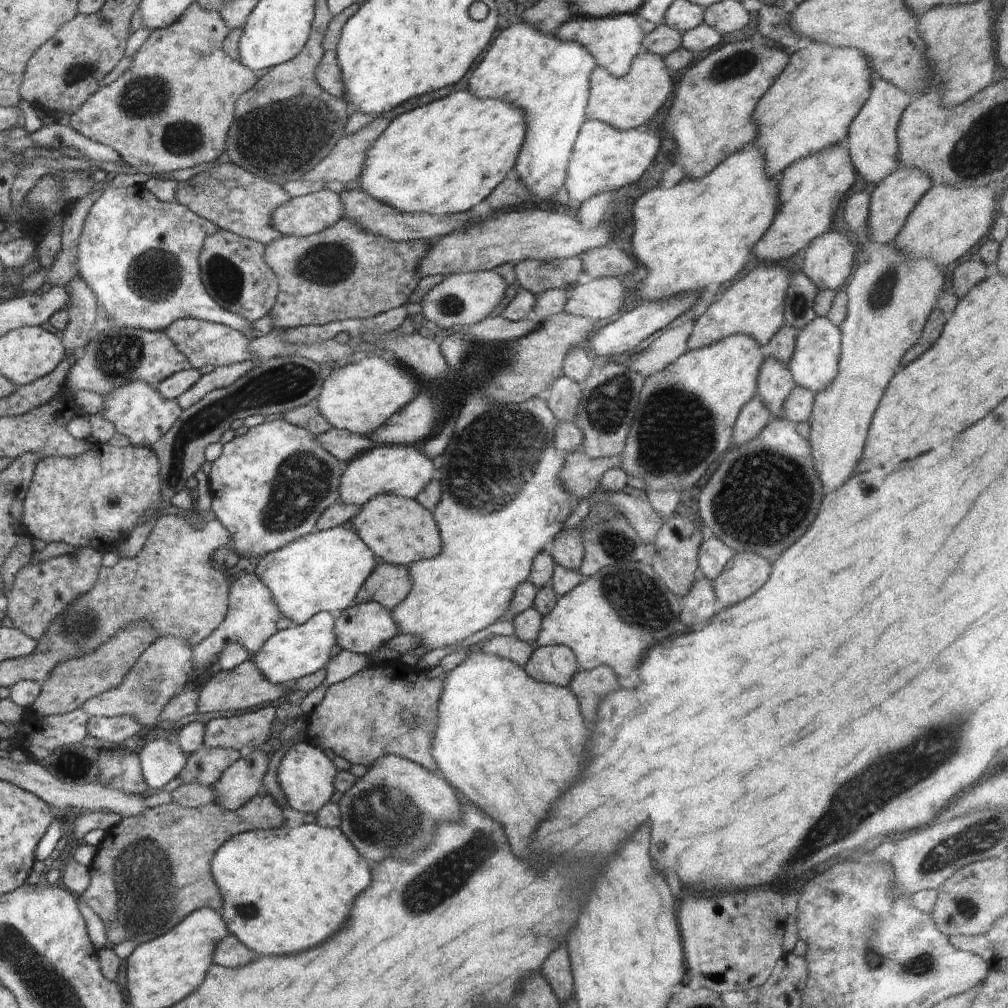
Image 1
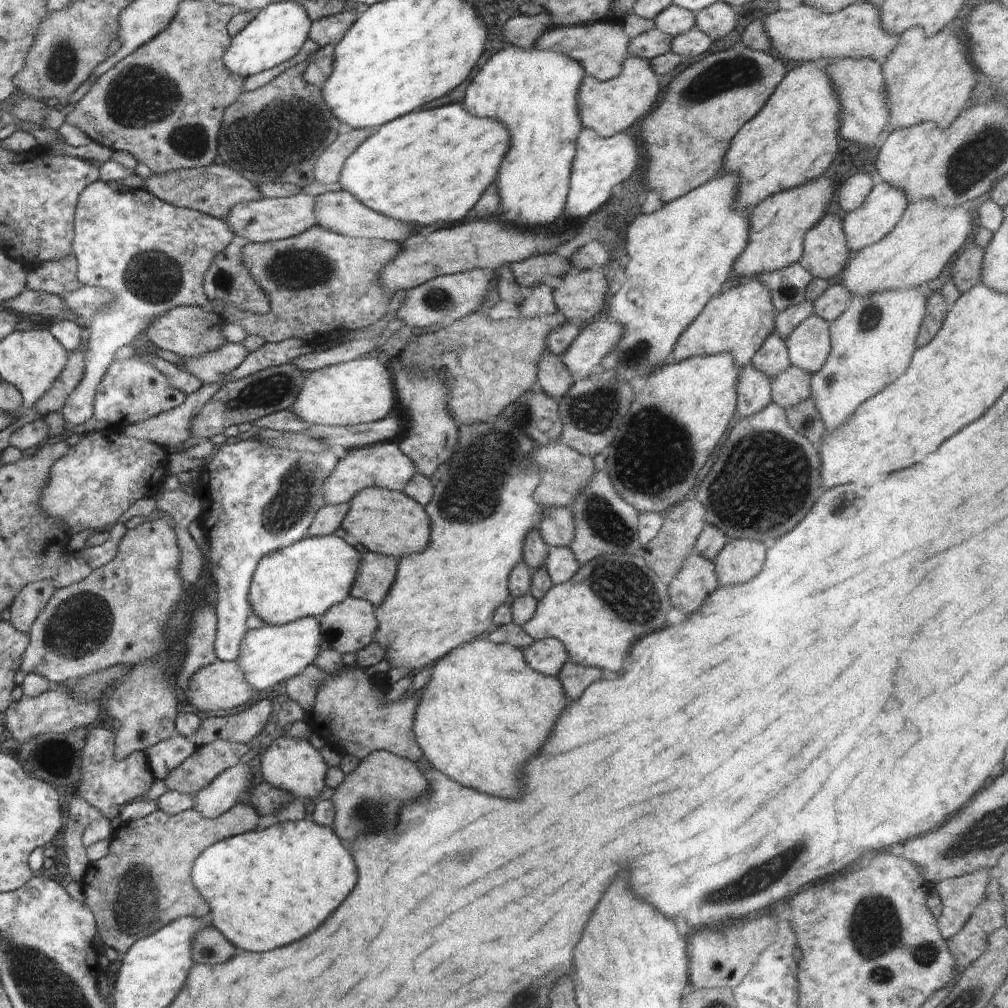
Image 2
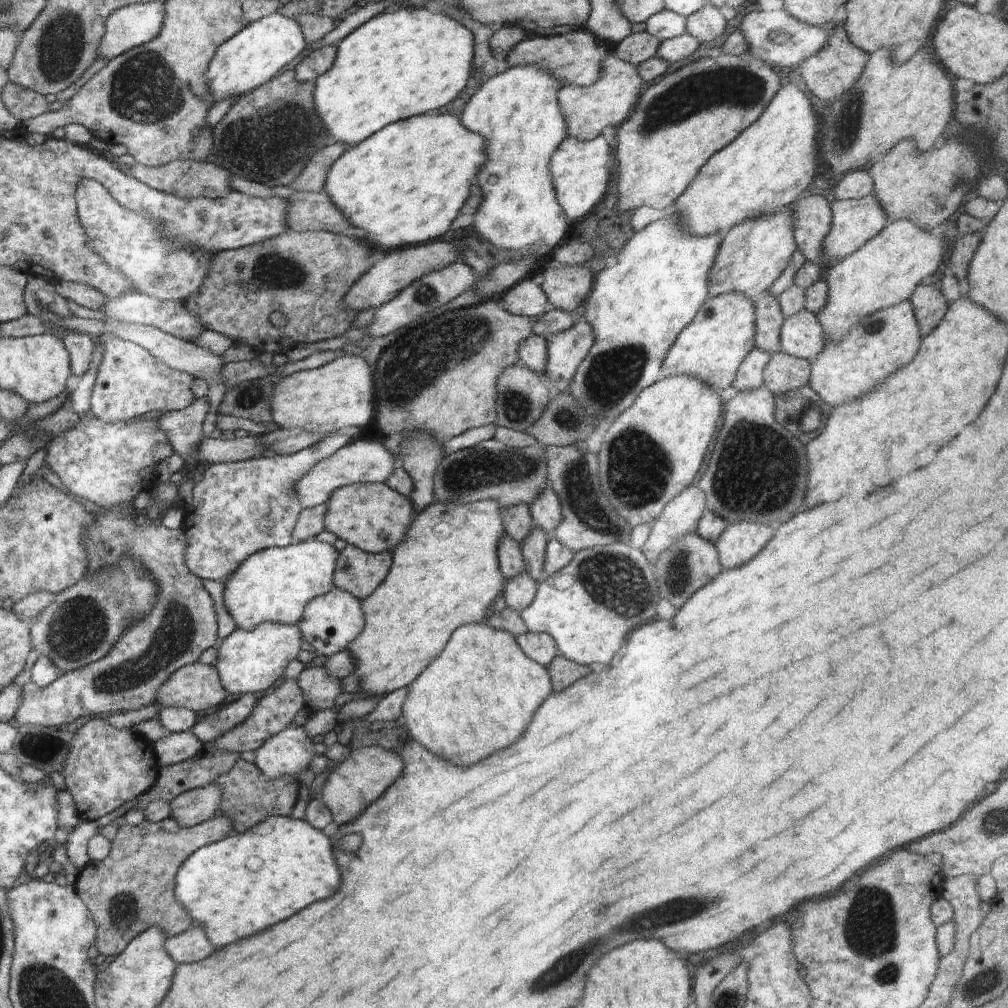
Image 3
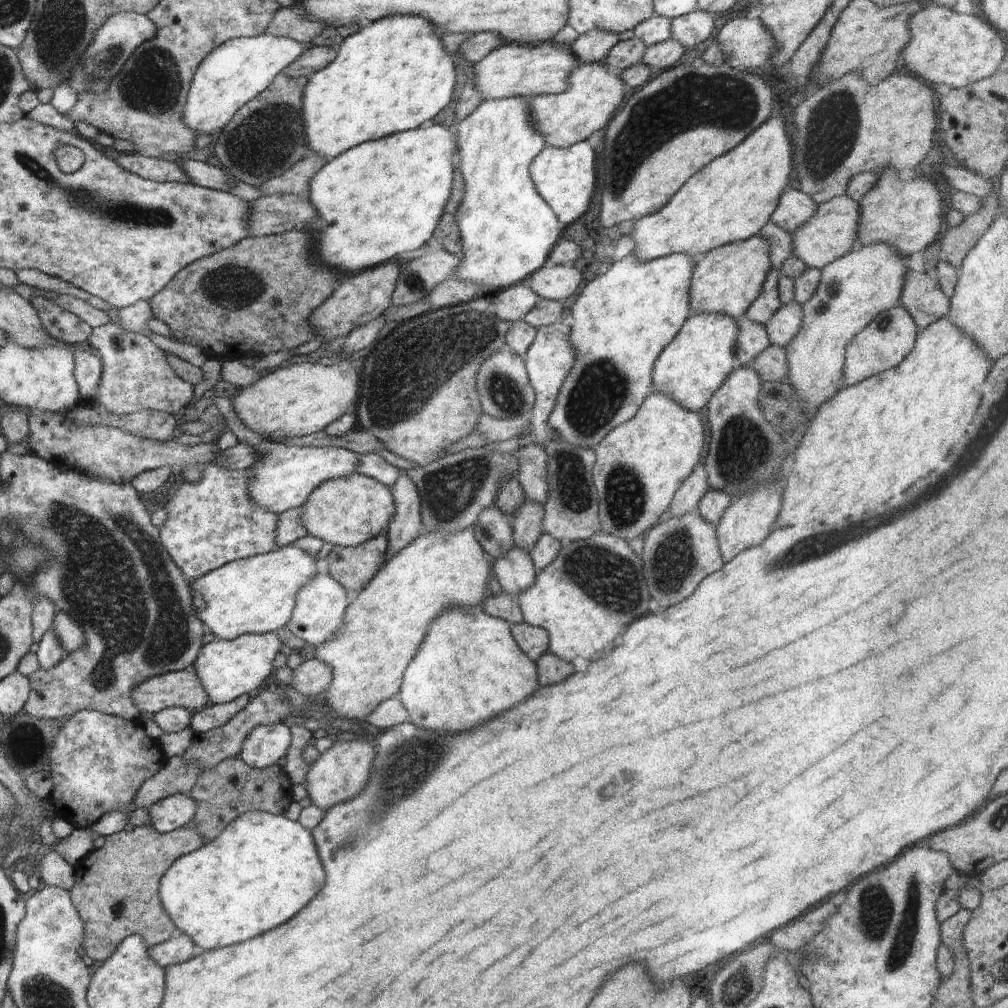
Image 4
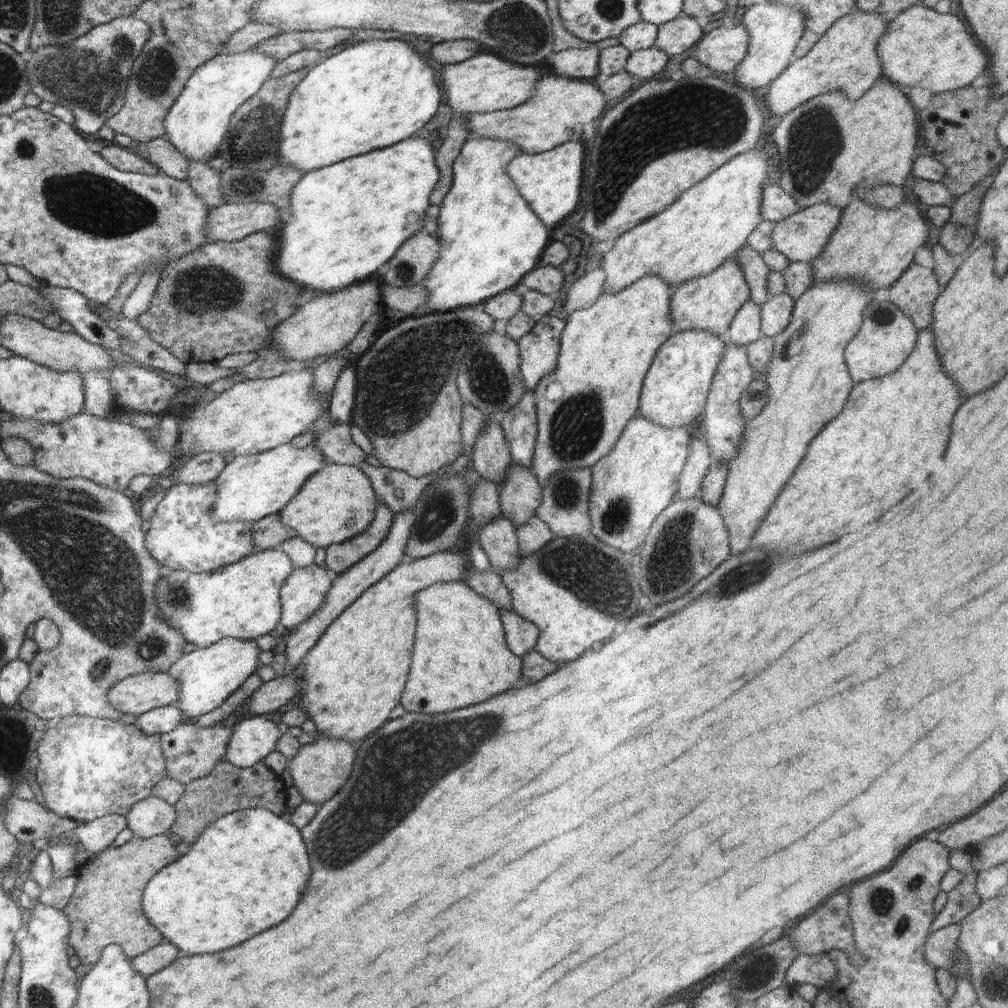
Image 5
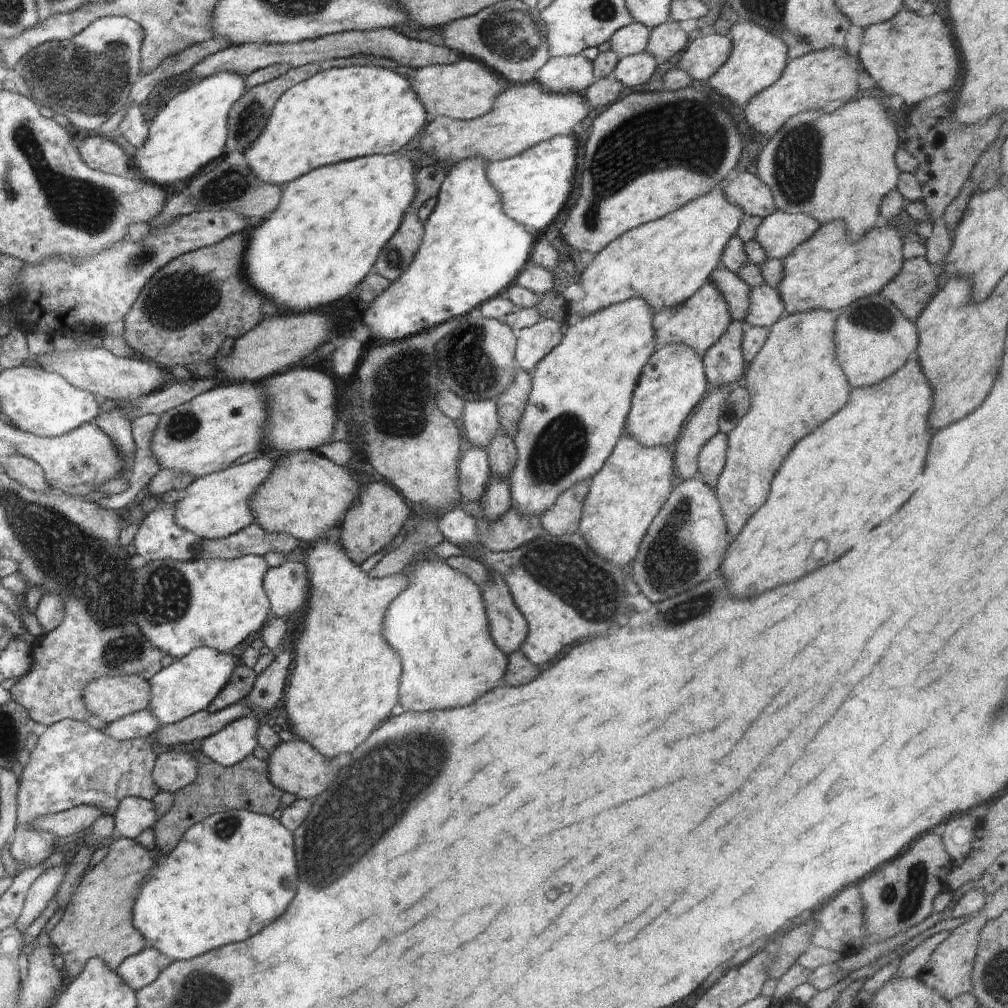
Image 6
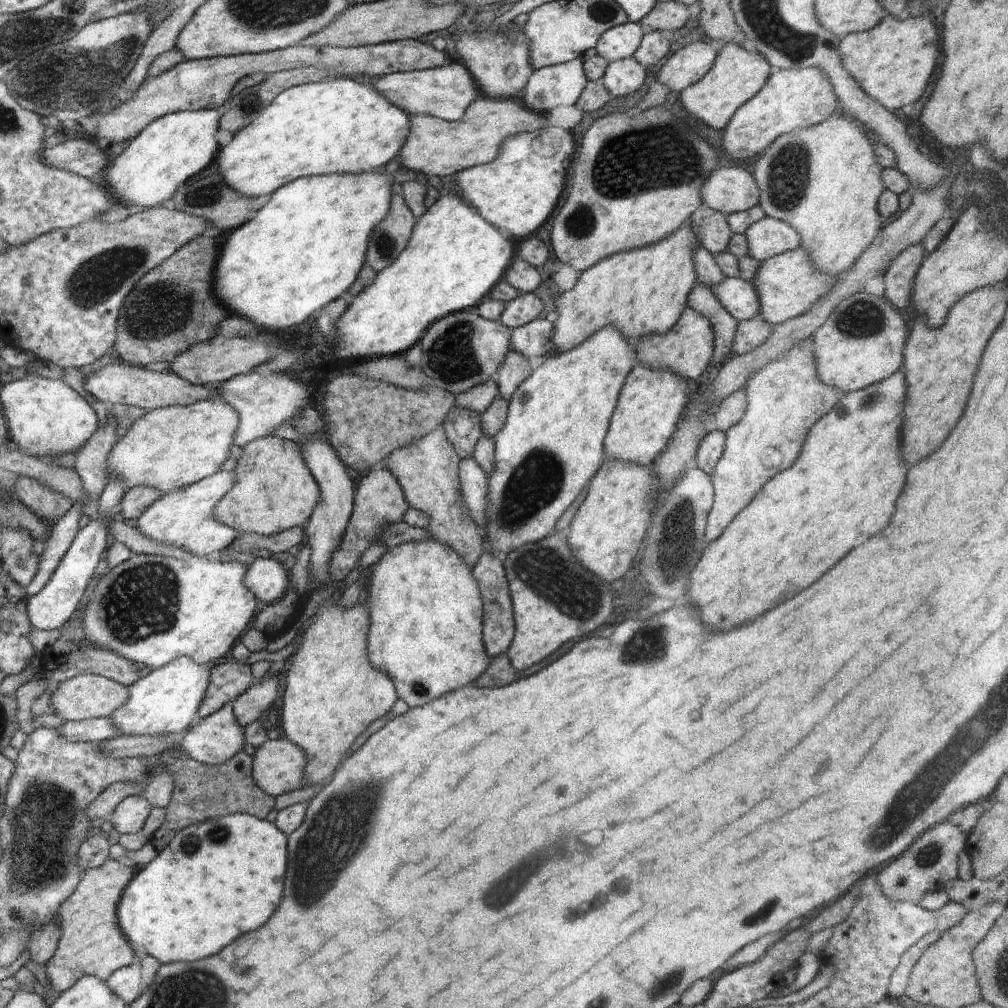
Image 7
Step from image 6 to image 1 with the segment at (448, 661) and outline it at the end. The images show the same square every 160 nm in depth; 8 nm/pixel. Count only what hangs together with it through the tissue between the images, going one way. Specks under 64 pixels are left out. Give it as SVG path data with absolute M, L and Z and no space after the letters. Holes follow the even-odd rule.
M482 651L469 653L455 669L444 675L431 738L432 758L464 801L476 805L485 815L502 824L514 856L528 858L528 844L534 828L546 816L550 804L578 778L584 766L584 744L592 730L581 715L578 699L568 687L541 683L534 680L525 667Z

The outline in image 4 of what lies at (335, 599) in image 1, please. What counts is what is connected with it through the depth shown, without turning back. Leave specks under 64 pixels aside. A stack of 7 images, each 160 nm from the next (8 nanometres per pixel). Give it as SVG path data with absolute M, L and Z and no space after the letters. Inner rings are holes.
M292 545L276 548L269 553L226 563L203 577L191 580L194 608L198 618L206 626L206 632L214 634L218 641L236 639L246 633L276 633L276 630L288 624L296 593L316 573L316 558L311 558L306 552Z

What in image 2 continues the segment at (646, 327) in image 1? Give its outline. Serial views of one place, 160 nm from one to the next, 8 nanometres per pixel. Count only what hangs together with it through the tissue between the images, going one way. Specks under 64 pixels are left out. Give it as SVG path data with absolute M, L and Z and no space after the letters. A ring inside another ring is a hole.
M608 319L594 320L580 331L560 358L568 372L577 377L592 376L600 362L620 340L623 326Z

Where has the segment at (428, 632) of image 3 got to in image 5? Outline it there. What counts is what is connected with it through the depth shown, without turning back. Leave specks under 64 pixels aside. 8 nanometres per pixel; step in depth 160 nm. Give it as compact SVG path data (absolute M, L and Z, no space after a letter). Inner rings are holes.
M378 502L372 522L365 531L340 544L331 544L326 548L325 564L332 575L339 575L356 562L368 556L387 537L395 514ZM458 548L423 559L408 560L393 568L346 607L308 651L304 658L303 685L298 703L307 712L308 719L316 725L318 737L345 740L359 747L362 740L383 727L390 719L390 713L401 702L404 687L409 679L415 641L415 594L436 583L464 580L467 568L463 567L462 556L454 554L457 551Z

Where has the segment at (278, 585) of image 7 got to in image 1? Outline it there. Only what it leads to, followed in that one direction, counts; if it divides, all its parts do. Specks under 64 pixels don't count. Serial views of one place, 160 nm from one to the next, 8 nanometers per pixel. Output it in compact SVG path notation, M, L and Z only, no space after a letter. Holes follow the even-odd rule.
M374 601L353 604L335 617L335 644L339 650L377 658L378 649L398 632L391 612Z

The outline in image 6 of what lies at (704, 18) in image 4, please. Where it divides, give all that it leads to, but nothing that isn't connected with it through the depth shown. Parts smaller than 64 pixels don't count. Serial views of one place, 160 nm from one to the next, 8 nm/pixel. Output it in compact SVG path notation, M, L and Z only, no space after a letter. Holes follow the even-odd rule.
M668 19L651 29L645 51L650 53L659 65L674 54L678 56L682 53L688 44L687 40L687 32L680 28L680 23Z

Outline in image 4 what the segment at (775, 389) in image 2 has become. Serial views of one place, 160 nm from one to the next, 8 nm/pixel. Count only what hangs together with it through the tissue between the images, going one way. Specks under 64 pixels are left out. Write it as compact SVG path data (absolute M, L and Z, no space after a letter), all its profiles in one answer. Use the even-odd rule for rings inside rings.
M775 344L768 345L758 356L753 358L750 366L764 381L784 381L788 367L785 348Z

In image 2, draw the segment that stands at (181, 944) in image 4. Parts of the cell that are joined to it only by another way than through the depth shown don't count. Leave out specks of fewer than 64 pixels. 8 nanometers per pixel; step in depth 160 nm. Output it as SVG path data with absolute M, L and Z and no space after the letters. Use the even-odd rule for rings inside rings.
M210 924L195 936L192 958L196 963L215 965L222 964L237 952L238 949Z

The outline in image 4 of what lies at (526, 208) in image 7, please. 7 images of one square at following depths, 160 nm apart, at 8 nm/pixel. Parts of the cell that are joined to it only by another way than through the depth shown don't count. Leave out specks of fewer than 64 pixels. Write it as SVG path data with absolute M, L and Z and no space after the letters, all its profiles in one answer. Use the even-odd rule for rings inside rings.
M578 142L570 148L546 145L530 163L529 173L538 194L551 206L564 228L574 223L590 206L596 182L596 160L597 154L594 154L592 146L588 142Z

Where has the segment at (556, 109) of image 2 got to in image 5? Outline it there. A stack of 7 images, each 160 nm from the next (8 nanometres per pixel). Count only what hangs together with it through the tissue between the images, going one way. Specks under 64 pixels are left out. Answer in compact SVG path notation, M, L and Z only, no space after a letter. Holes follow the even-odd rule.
M468 136L464 141L453 162L452 182L438 215L439 259L420 282L428 293L425 304L427 310L424 313L443 313L462 307L481 306L502 291L519 288L523 276L541 264L541 254L552 237L523 196L520 196L507 173L507 164L518 154L522 153L513 142L502 139Z

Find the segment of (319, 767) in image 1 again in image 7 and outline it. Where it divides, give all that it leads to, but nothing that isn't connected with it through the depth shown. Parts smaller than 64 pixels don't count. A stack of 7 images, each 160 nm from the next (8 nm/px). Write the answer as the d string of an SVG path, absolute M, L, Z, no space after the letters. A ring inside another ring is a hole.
M226 704L214 715L207 716L205 719L195 720L190 729L186 730L184 738L179 742L182 750L195 761L201 763L219 765L228 762L246 744L244 728L237 720L234 713L234 704Z

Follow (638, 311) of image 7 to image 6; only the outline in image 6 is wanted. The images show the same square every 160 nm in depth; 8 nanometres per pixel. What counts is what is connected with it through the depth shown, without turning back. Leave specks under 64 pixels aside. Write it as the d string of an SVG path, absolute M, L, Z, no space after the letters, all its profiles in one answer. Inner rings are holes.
M720 184L708 194L685 204L673 213L626 231L608 243L602 251L596 253L591 264L582 271L579 283L585 290L584 296L568 302L568 306L566 304L572 313L572 318L589 317L606 307L633 298L644 299L654 315L661 308L677 309L710 280L711 272L720 264L723 248L735 235L740 219L745 214L746 212L740 207L733 205L725 198L723 186Z

